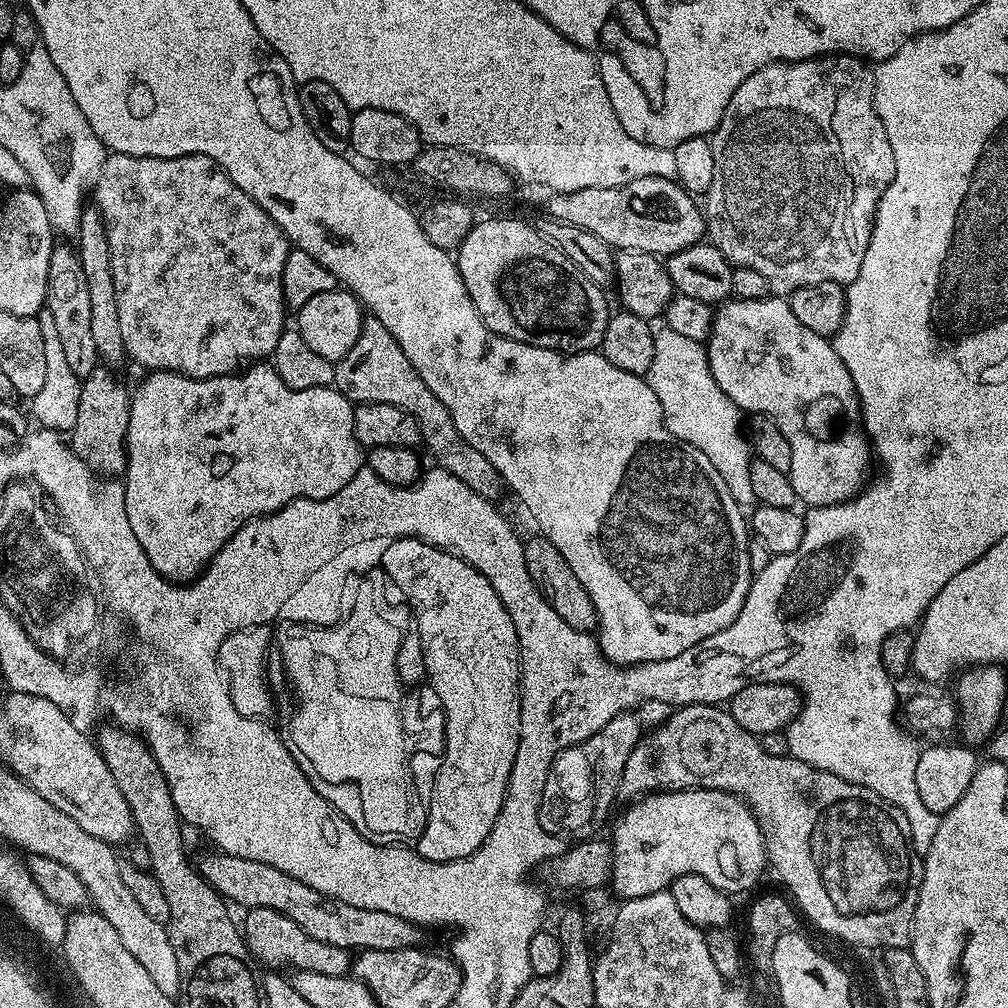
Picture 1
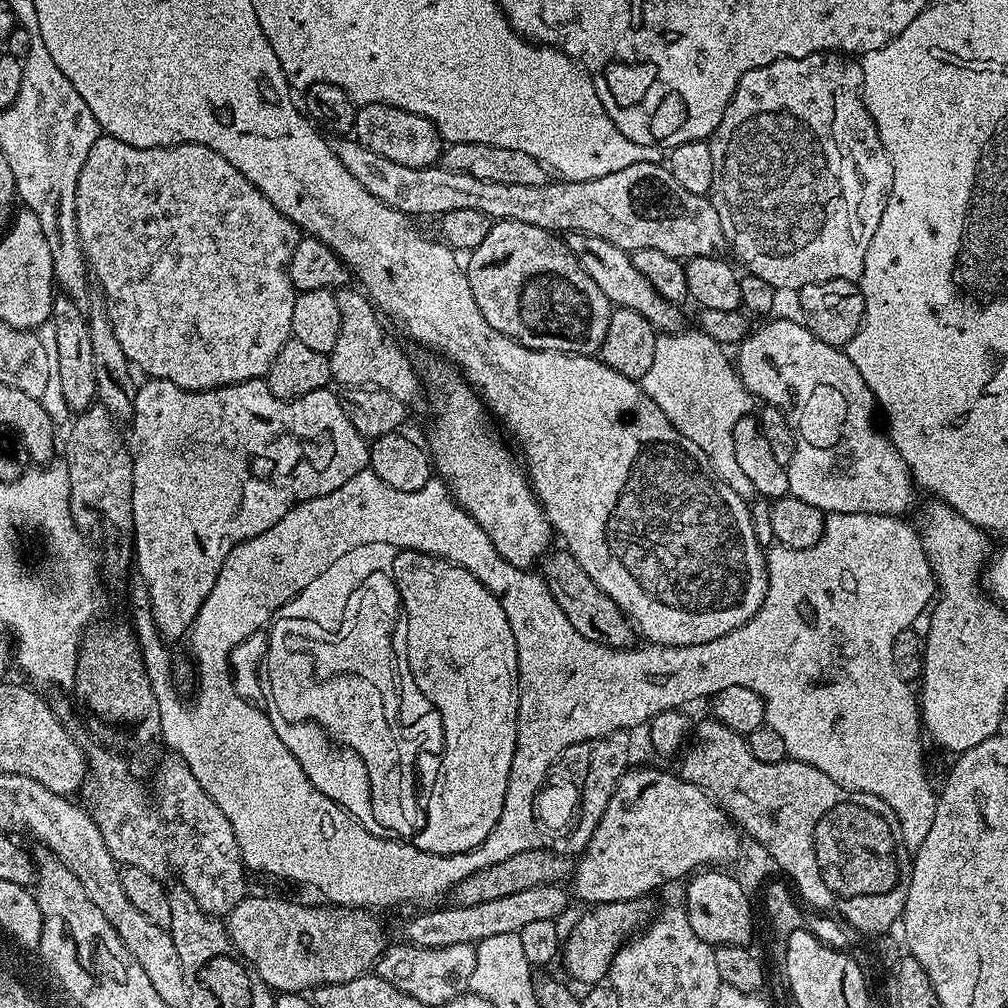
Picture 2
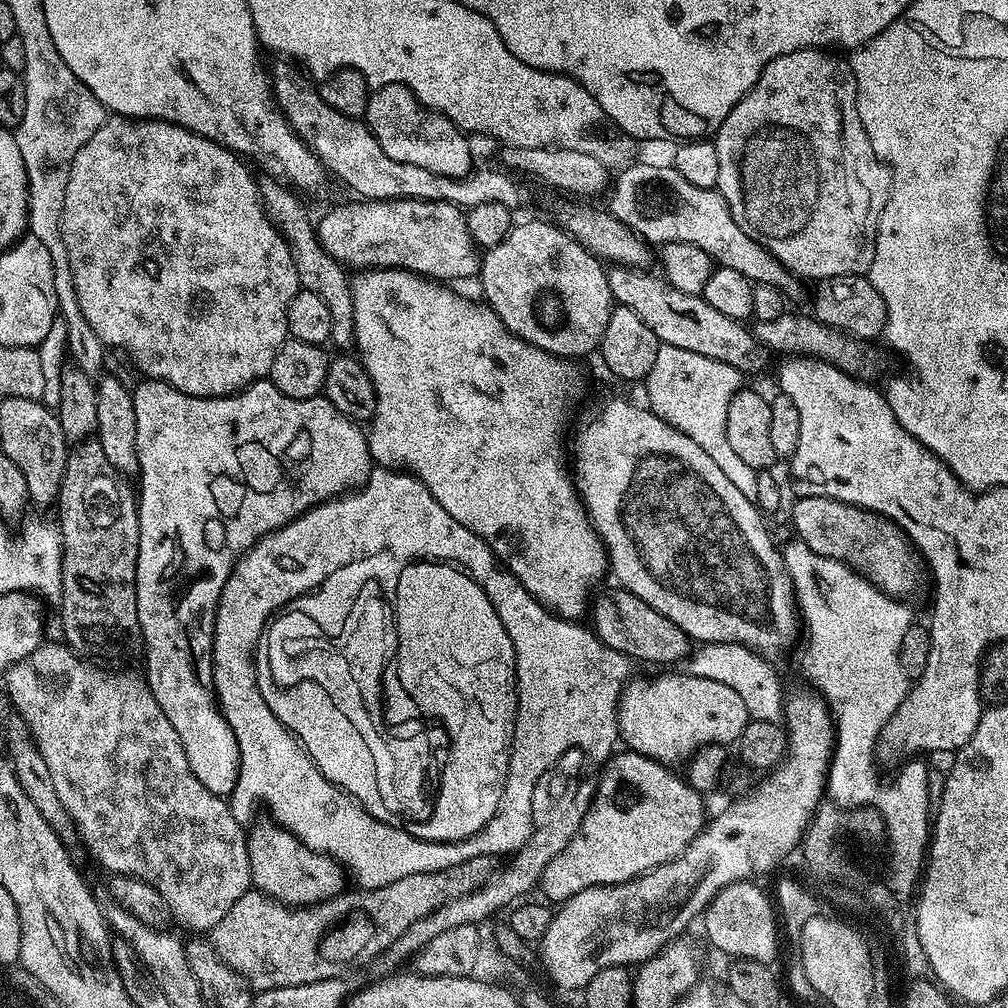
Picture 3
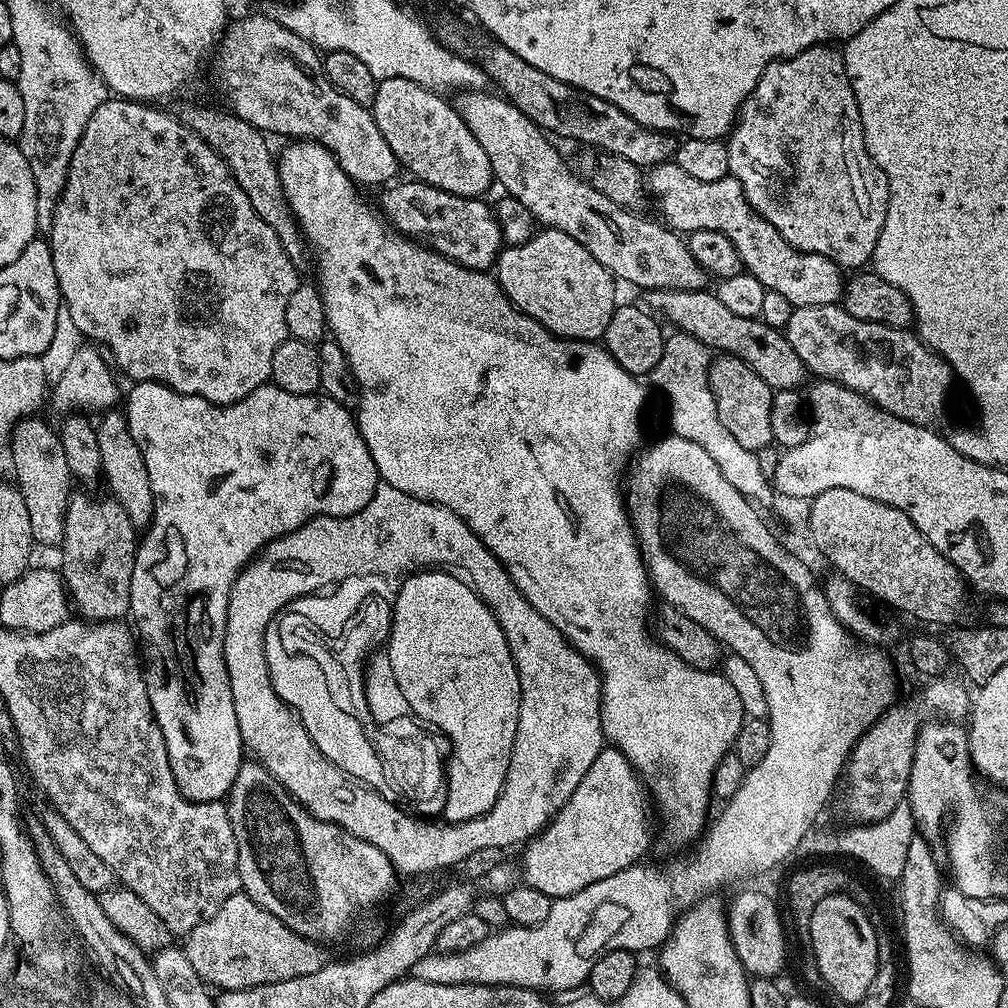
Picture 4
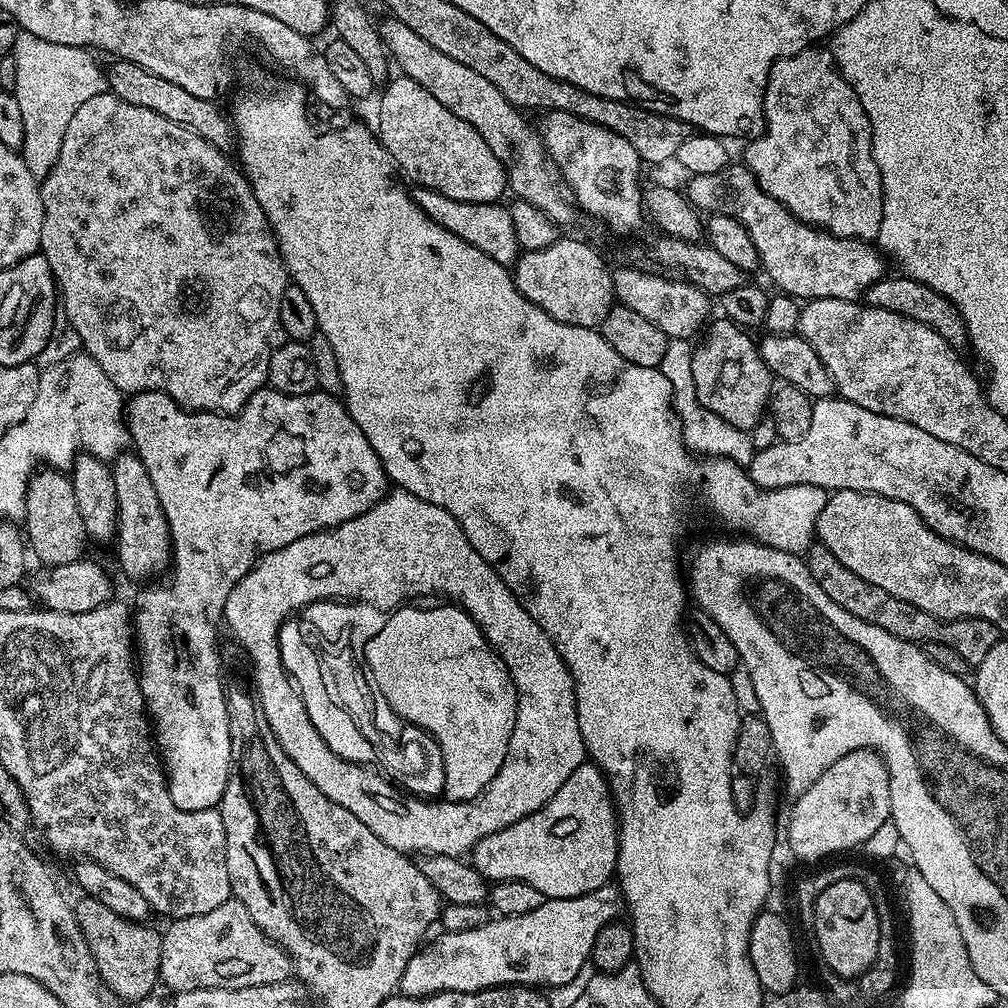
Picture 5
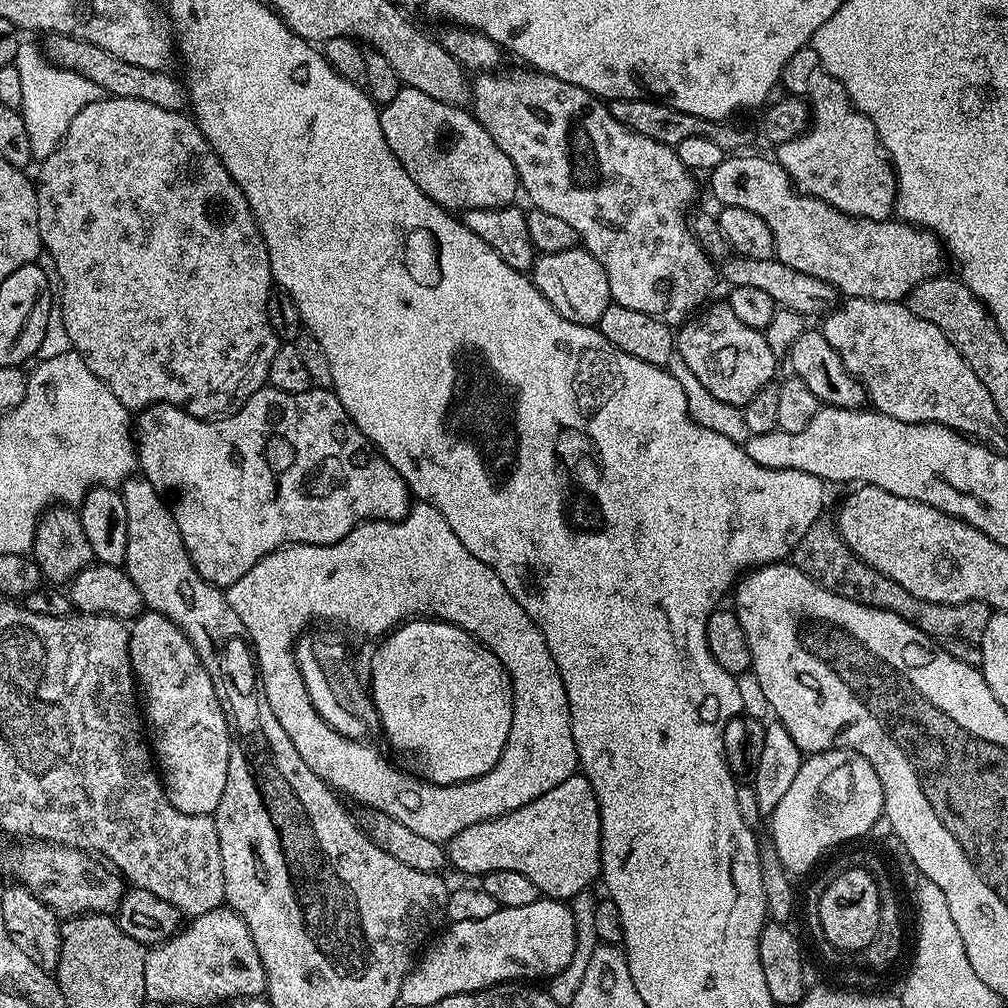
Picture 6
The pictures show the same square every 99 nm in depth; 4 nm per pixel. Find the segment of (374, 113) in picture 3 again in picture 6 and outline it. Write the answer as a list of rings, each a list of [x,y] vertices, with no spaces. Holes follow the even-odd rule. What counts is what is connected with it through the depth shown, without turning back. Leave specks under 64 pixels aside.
[[[404,86],[392,102],[380,108],[380,121],[394,158],[402,162],[416,185],[443,208],[506,208],[515,201],[512,199],[516,192],[518,196],[514,162],[471,111]]]

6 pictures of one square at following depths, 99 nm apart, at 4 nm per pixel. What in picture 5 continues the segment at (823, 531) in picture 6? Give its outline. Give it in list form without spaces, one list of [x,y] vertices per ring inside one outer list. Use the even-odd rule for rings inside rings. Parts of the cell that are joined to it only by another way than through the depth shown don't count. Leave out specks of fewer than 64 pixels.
[[[823,546],[809,547],[806,563],[814,582],[818,582],[818,586],[822,586],[822,590],[826,590],[826,594],[830,594],[830,598],[838,602],[838,606],[842,606],[842,610],[850,610],[854,618],[862,618],[862,622],[870,622],[874,626],[882,626],[882,630],[890,630],[890,634],[903,640],[919,642],[921,645],[940,642],[960,654],[966,663],[975,666],[982,662],[982,658],[986,658],[990,646],[994,646],[1002,638],[1000,631],[982,618],[939,620],[926,614],[926,610],[918,610],[918,606],[910,606],[910,602],[902,602],[886,594],[886,590],[878,590],[878,586],[866,582],[866,578],[858,578],[854,570],[846,570],[846,566],[842,566],[842,562],[838,562],[838,558],[834,558],[834,554],[830,554],[830,550]]]

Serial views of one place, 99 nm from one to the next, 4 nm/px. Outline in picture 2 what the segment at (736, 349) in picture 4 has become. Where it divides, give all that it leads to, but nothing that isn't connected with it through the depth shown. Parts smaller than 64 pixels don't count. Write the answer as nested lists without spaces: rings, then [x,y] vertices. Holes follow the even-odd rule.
[[[569,232],[563,237],[563,242],[570,250],[570,254],[578,258],[582,270],[586,270],[590,278],[594,278],[598,290],[606,294],[609,304],[617,308],[634,310],[634,314],[642,314],[642,318],[646,318],[646,322],[650,322],[657,333],[675,334],[681,331],[681,309],[657,294],[654,286],[650,286],[650,282],[646,282],[646,278],[635,269],[631,255],[623,248],[614,246],[614,242],[606,242],[606,238],[598,238],[585,232]]]

